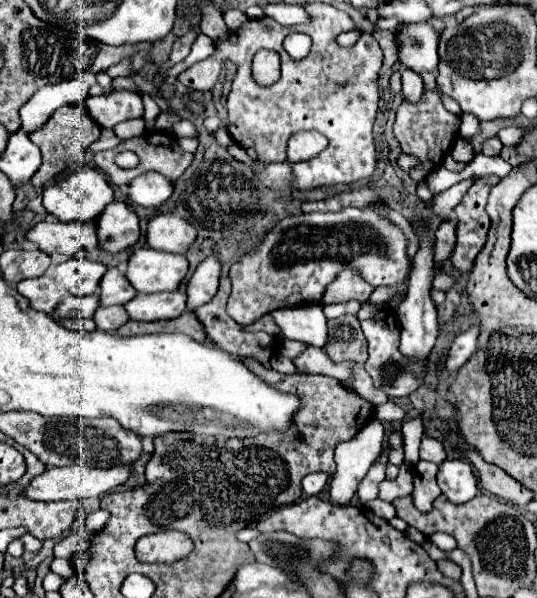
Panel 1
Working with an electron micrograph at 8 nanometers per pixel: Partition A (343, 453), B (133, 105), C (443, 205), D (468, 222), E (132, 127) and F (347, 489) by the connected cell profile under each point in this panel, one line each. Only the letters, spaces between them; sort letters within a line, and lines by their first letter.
A F
B
C
D
E

